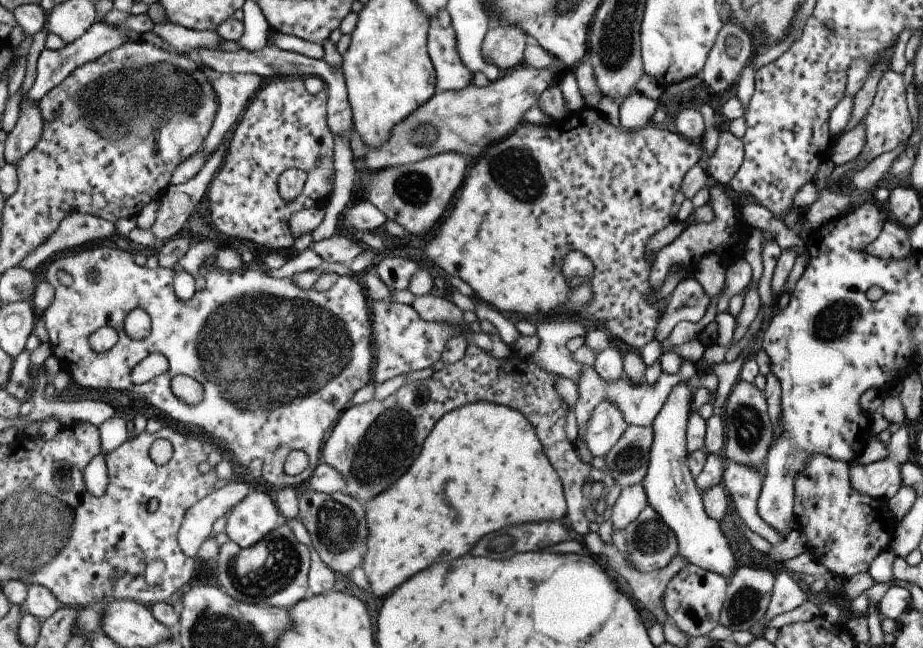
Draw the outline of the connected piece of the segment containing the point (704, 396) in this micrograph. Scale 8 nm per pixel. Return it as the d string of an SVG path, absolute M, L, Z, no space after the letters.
M693 386L693 398L691 398L691 414L687 420L687 430L685 430L685 438L687 438L687 454L693 454L697 450L703 448L705 444L705 428L707 422L699 416L699 408L707 402L711 402L711 396L715 396L715 392L709 392L701 386Z

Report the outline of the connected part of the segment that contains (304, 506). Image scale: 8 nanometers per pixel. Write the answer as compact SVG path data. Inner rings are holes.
M301 490L301 522L311 534L311 542L319 556L339 574L347 576L363 566L363 558L367 556L369 544L369 522L367 522L367 508L355 496L345 492L325 494L317 490Z

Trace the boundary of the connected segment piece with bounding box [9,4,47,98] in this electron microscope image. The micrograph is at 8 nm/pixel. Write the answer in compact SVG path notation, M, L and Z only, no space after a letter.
M21 4L13 12L17 16L19 26L25 32L25 40L19 46L19 50L23 52L21 58L9 68L9 76L11 76L11 82L9 82L9 98L13 94L17 94L19 88L23 88L25 78L27 78L27 70L29 70L27 68L27 58L29 58L29 52L31 52L31 44L35 42L37 34L43 30L43 26L47 22L45 10L39 4Z

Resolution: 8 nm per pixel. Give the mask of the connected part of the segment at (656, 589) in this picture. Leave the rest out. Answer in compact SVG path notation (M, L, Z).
M587 532L587 534L583 536L583 544L585 544L585 548L591 552L591 556L601 556L601 558L605 560L605 564L613 570L613 574L615 574L615 576L621 576L621 578L627 582L633 600L639 602L639 606L641 606L643 610L647 610L649 614L653 614L655 620L657 620L657 624L665 624L665 622L669 620L669 616L667 616L667 612L665 612L665 606L663 606L663 596L665 596L665 588L667 588L669 580L685 566L685 564L683 564L683 556L677 554L677 556L673 556L673 558L667 562L667 566L663 566L661 570L653 570L653 572L649 572L649 574L641 574L639 570L627 566L625 556L623 556L613 544L605 544L605 542L599 538L597 532Z

